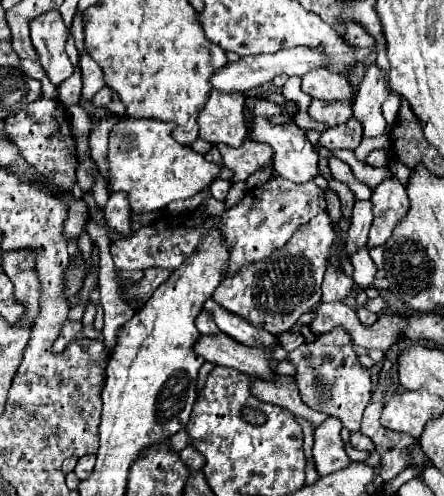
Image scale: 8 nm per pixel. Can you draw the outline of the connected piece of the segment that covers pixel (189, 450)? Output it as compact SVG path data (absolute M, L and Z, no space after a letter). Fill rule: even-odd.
M187 446L185 449L178 452L180 458L190 468L190 470L202 470L205 460L204 457L192 446Z

